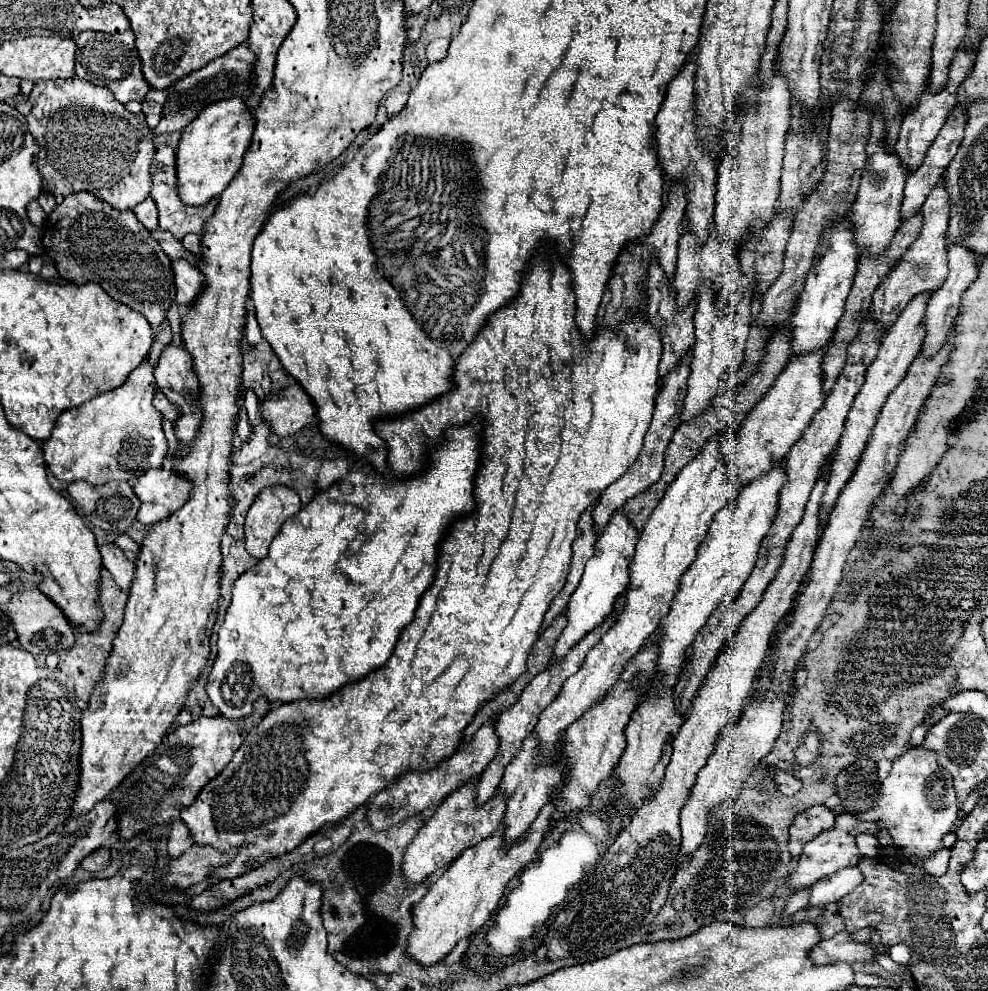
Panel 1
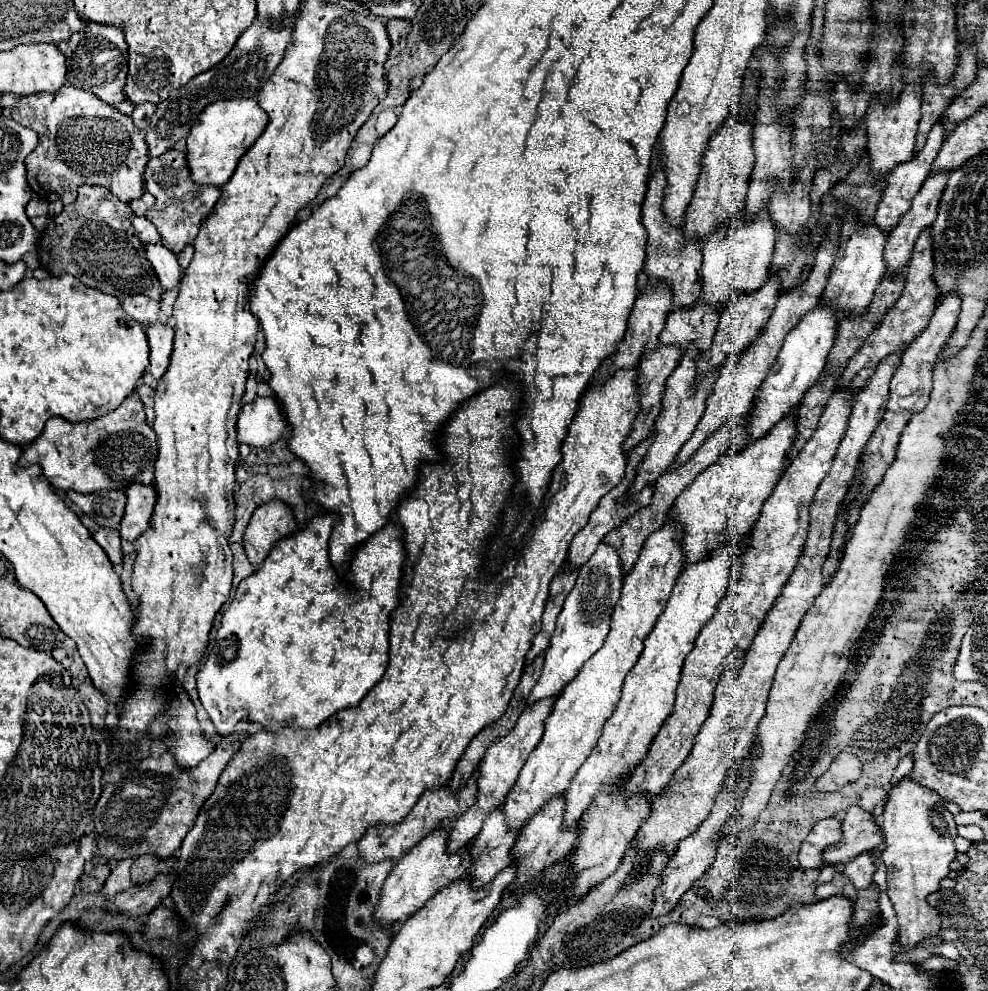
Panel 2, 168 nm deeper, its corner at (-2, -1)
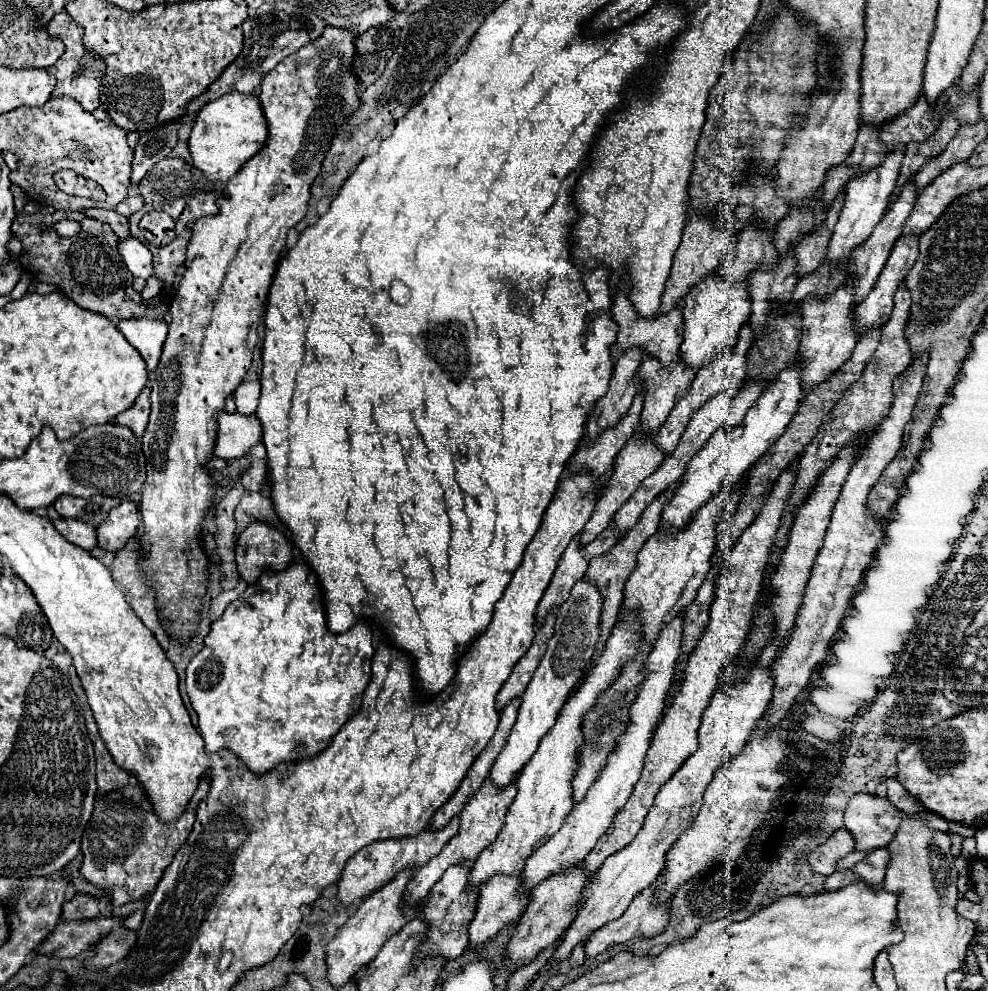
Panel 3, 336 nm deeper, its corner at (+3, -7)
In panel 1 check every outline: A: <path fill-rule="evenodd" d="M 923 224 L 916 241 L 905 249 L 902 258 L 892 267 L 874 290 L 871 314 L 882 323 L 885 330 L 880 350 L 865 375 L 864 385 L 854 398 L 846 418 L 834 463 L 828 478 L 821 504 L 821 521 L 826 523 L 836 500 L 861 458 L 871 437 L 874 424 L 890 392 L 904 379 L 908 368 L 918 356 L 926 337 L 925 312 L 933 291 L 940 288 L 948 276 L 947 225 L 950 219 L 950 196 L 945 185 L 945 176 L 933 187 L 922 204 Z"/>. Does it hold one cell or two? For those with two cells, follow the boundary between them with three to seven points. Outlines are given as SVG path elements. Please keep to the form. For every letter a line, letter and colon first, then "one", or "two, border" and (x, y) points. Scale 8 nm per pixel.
A: two, border (930, 294), (927, 291), (919, 292), (885, 330)

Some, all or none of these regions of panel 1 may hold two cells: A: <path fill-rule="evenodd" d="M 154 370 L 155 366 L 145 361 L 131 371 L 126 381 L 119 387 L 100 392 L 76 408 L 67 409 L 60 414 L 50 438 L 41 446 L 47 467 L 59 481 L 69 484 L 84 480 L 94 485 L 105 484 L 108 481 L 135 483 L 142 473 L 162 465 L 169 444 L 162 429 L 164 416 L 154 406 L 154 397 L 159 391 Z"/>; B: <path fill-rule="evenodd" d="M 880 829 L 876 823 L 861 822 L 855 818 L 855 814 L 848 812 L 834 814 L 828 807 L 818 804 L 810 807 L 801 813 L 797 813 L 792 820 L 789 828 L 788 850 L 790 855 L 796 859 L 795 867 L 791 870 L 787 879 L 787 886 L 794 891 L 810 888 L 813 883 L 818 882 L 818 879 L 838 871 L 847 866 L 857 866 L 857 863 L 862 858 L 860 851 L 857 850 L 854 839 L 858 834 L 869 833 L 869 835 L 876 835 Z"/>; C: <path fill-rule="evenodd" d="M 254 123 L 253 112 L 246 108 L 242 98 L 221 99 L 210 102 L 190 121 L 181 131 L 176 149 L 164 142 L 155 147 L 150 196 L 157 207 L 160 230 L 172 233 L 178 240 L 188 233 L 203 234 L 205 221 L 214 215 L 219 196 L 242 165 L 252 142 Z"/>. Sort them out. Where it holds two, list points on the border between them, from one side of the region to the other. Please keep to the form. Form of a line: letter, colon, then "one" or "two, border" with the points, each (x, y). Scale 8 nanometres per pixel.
A: one
B: two, border (836, 814), (834, 824), (808, 840), (802, 846), (801, 852), (796, 859)
C: two, border (176, 149), (174, 168), (179, 200), (187, 205), (199, 206), (213, 197), (218, 198)

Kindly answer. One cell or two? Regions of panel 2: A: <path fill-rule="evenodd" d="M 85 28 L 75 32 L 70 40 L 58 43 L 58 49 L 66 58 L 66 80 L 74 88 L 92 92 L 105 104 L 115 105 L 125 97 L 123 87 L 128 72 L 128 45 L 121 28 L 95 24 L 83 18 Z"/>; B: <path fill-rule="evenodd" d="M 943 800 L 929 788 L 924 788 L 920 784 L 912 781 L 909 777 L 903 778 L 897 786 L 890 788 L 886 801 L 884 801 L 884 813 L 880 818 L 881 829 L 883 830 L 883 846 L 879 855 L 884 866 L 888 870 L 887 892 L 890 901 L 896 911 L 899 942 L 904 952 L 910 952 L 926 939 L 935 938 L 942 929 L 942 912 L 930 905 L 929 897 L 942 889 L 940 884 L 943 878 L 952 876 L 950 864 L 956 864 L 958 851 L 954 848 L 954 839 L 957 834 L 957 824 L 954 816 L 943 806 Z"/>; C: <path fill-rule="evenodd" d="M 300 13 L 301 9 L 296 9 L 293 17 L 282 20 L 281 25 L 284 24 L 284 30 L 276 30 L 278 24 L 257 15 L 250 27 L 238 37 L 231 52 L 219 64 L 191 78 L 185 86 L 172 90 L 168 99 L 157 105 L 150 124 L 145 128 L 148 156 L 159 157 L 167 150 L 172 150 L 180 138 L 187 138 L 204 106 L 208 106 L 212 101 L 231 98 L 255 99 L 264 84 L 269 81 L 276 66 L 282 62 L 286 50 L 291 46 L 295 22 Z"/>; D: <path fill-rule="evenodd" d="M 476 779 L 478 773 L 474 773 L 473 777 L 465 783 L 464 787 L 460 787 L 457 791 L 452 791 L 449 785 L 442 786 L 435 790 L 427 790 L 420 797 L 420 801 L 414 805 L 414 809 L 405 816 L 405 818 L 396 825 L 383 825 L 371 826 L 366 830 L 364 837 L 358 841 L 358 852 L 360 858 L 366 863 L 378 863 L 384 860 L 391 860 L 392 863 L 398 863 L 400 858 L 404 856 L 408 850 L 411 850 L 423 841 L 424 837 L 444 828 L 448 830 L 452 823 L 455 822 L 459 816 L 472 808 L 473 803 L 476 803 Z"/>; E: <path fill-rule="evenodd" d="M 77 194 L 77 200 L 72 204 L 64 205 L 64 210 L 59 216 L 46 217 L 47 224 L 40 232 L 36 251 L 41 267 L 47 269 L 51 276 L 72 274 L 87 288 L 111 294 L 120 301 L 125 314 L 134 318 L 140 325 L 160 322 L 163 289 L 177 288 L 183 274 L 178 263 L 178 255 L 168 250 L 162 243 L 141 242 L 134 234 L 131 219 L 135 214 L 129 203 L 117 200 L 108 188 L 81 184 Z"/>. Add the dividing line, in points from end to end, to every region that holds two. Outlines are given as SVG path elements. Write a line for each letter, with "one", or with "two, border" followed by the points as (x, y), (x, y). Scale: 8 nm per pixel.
A: one
B: one
C: one
D: one
E: two, border (143, 243), (142, 247), (145, 258), (151, 265), (163, 288)

